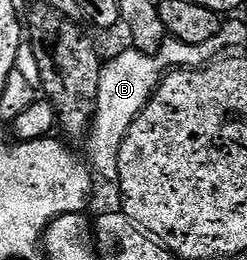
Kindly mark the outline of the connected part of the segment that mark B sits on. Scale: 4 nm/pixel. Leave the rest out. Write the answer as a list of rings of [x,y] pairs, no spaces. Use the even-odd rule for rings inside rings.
[[[221,30],[208,42],[183,43],[180,40],[165,36],[154,52],[148,53],[132,46],[124,48],[117,56],[102,63],[99,72],[99,87],[93,102],[93,112],[90,116],[87,135],[83,142],[83,161],[87,167],[91,187],[101,198],[90,197],[86,211],[90,217],[105,217],[107,214],[117,214],[123,210],[123,200],[120,198],[119,154],[125,134],[141,110],[154,95],[155,88],[170,70],[186,70],[201,68],[218,59],[221,50],[227,44],[226,31]]]

